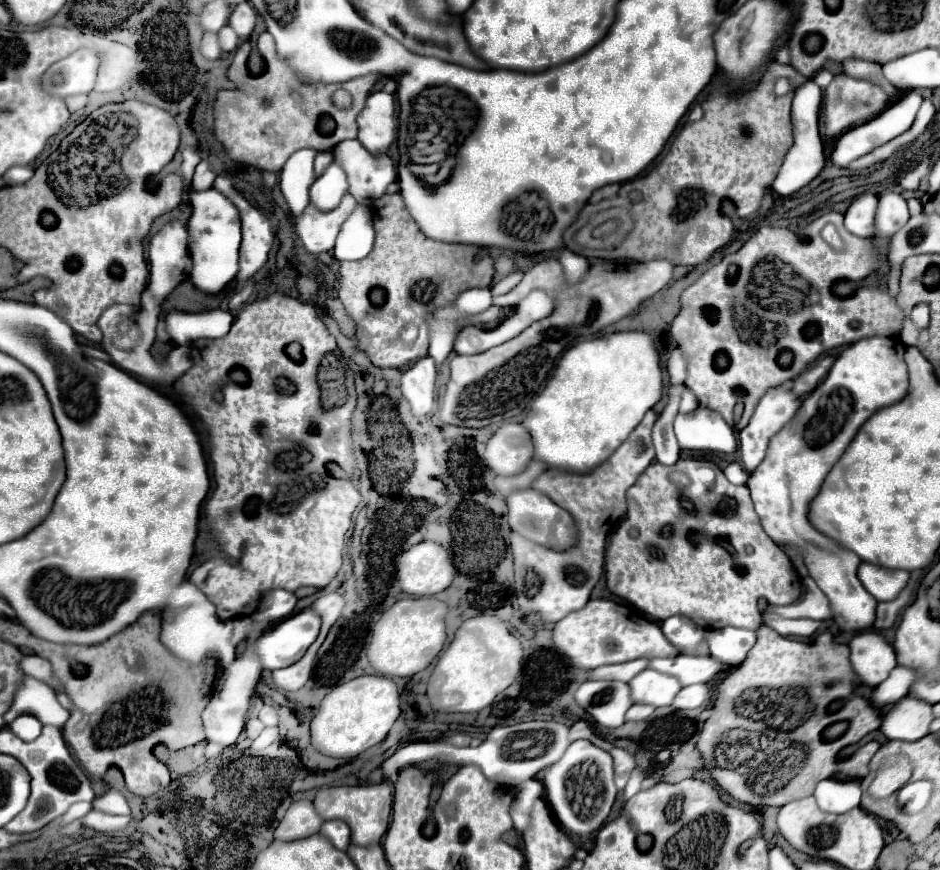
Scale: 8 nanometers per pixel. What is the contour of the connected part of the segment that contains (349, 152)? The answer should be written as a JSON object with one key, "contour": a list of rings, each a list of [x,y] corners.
{"contour":[[[357,139],[335,145],[333,161],[347,173],[349,193],[357,201],[381,197],[397,177],[389,155],[373,155]]]}

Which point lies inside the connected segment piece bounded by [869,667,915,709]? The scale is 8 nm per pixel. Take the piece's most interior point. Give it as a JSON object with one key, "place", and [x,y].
{"place":[897,683]}

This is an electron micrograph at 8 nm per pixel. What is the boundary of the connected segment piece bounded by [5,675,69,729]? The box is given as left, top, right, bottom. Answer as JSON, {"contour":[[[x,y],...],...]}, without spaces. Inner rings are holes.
{"contour":[[[27,675],[21,679],[21,683],[13,695],[13,705],[5,713],[5,721],[11,723],[19,715],[33,715],[43,725],[49,723],[59,729],[69,719],[69,711],[57,703],[55,691],[47,683],[37,681],[35,677]]]}

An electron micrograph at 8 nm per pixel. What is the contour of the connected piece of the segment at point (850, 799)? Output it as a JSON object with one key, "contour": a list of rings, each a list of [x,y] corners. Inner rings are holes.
{"contour":[[[825,779],[819,781],[813,797],[817,801],[817,807],[823,809],[825,813],[847,813],[855,807],[859,807],[861,799],[861,785],[859,781],[835,781],[835,779]]]}

